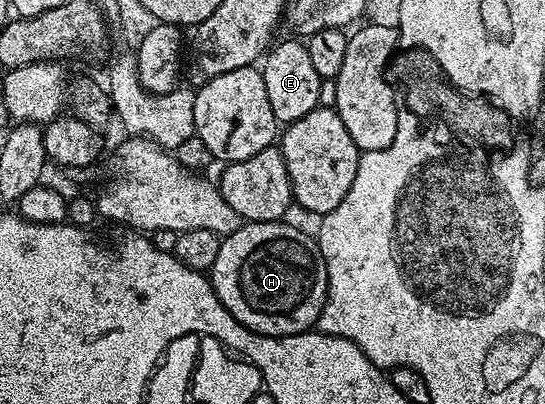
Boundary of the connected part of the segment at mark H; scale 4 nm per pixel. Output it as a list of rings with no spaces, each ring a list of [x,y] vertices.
[[[284,220],[244,222],[234,234],[222,240],[211,270],[213,290],[223,307],[227,307],[239,324],[264,337],[290,337],[310,332],[323,311],[329,290],[327,267],[316,240],[312,236],[305,237],[303,230],[285,224]]]

